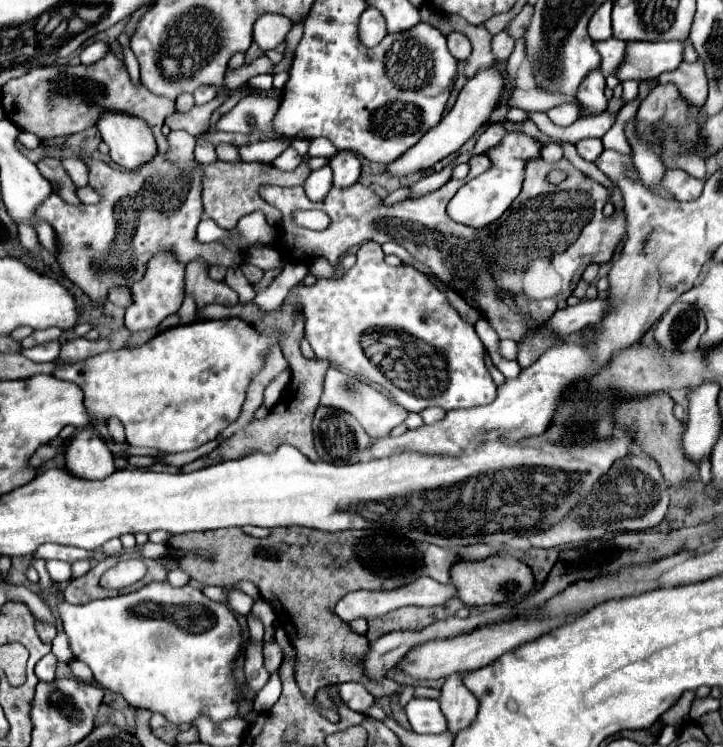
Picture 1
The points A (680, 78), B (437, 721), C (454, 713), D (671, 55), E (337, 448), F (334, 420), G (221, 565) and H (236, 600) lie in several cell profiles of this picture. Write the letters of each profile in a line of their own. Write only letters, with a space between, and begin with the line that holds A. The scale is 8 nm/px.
A
B
C
D
E F
G
H

